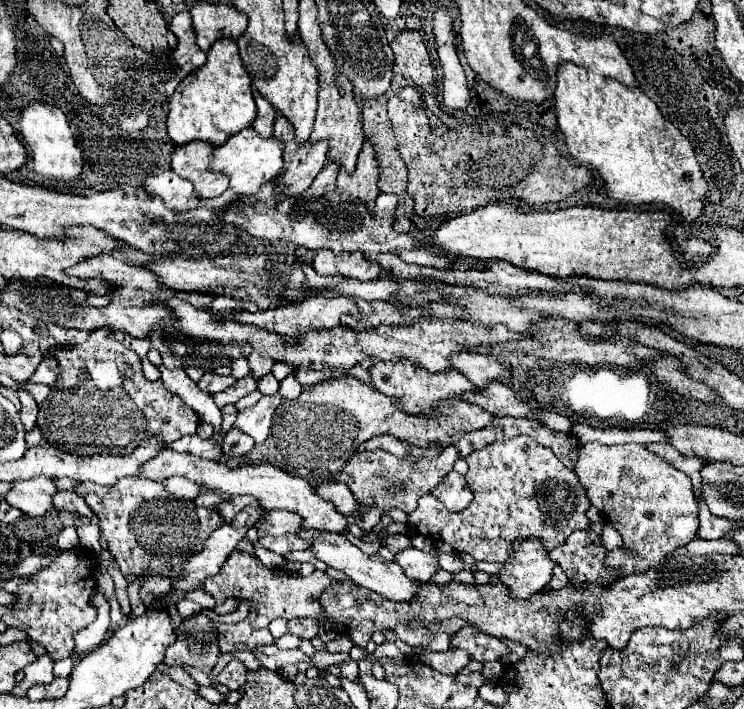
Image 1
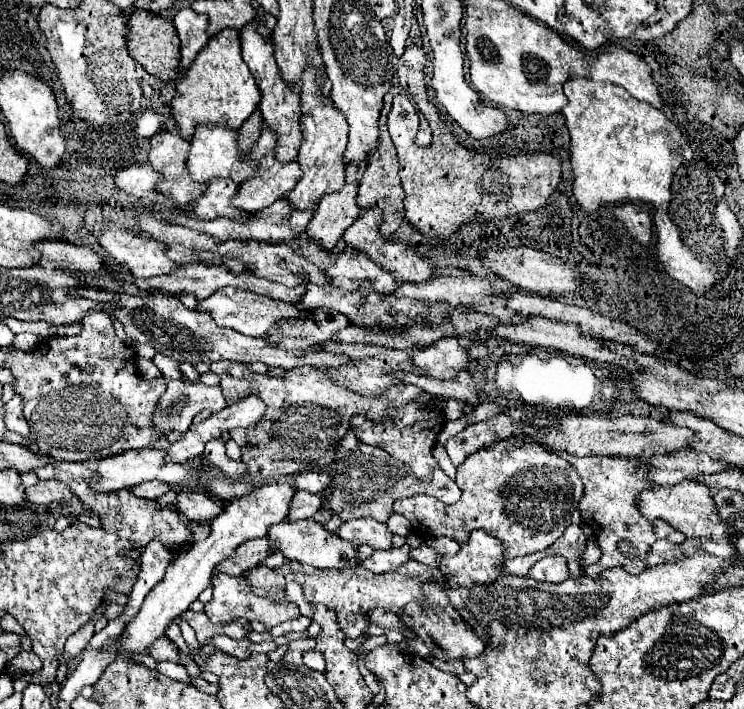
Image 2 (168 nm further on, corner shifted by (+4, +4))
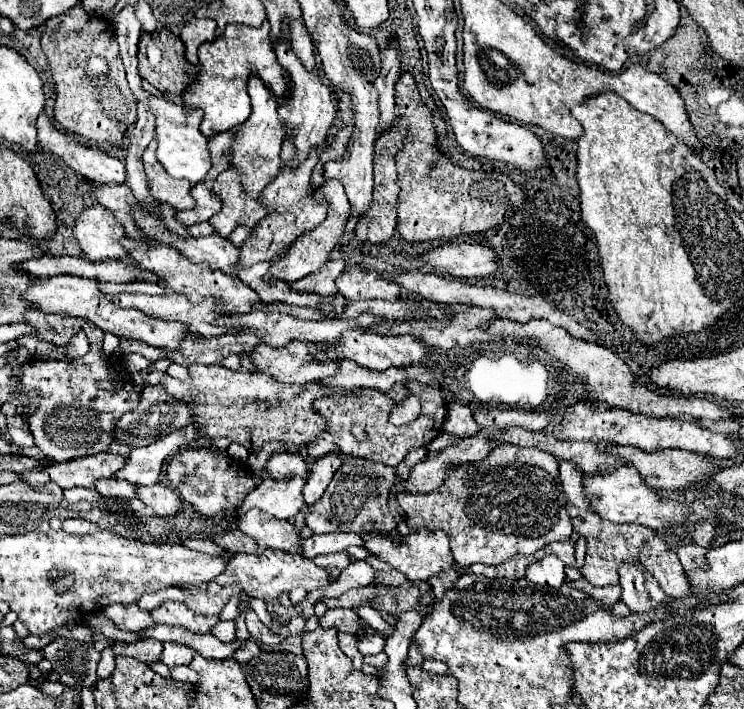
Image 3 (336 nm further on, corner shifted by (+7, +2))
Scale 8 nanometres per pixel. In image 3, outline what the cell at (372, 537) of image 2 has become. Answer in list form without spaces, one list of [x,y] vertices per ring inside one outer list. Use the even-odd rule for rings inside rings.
[[[333,532],[333,534],[313,534],[305,540],[303,556],[315,558],[319,554],[333,554],[347,550],[349,546],[363,546],[363,536],[371,532]]]

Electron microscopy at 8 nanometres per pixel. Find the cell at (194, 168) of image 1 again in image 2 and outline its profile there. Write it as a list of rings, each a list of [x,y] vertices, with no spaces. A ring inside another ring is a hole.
[[[160,132],[152,136],[152,148],[148,154],[148,164],[162,174],[160,192],[172,196],[176,208],[182,208],[188,202],[194,202],[202,196],[206,184],[194,182],[186,170],[186,152],[188,142],[176,134]]]

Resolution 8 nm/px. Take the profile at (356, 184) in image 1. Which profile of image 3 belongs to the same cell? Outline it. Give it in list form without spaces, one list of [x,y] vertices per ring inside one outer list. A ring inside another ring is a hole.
[[[325,180],[325,184],[317,190],[317,198],[327,198],[329,200],[329,210],[327,210],[327,218],[315,228],[309,230],[305,234],[301,234],[301,238],[297,238],[297,242],[293,242],[293,246],[289,246],[289,254],[283,260],[273,260],[271,268],[267,272],[269,278],[275,280],[285,280],[285,282],[295,282],[299,278],[305,278],[307,274],[317,272],[327,260],[331,250],[335,248],[339,236],[345,232],[345,224],[349,222],[349,202],[343,190],[343,184],[339,180]]]

